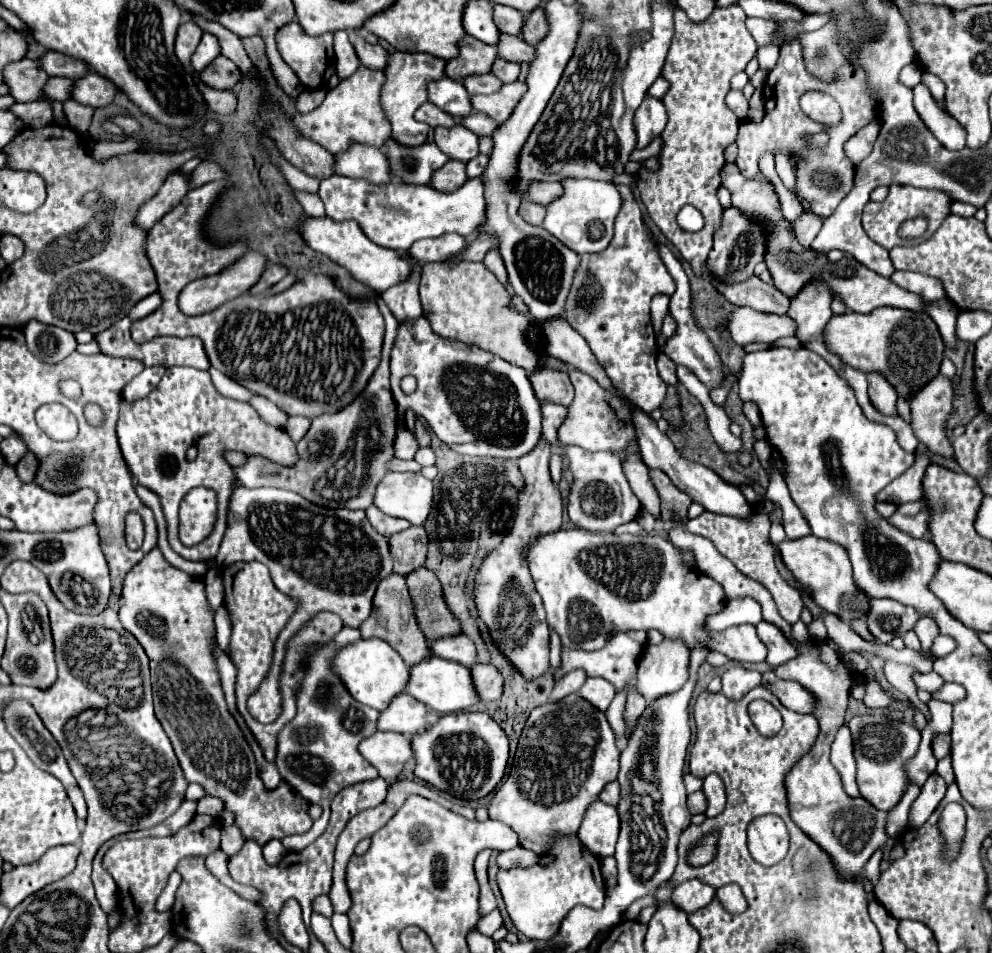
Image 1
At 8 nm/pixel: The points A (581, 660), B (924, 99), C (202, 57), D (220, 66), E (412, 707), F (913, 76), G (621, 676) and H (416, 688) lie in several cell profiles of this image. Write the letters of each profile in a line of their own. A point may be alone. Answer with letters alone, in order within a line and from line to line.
A G
B
C
D
E
F
H

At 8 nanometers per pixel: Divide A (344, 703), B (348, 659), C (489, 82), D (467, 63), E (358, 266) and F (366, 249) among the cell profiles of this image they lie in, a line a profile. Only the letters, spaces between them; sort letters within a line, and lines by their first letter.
A
B
C
D
E F

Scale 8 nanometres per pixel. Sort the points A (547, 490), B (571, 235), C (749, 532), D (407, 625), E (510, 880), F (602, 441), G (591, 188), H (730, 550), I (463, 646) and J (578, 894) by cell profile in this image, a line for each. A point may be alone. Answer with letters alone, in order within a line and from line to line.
A
B G
C H
D
E J
F
I

